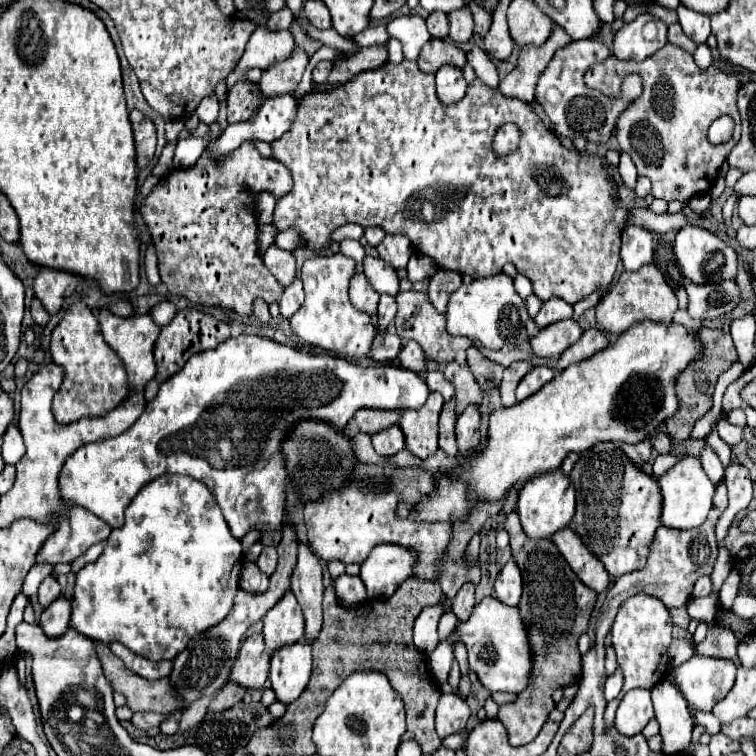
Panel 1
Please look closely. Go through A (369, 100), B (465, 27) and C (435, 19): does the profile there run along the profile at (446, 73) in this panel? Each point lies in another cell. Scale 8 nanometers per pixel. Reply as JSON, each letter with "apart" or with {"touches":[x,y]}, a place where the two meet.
{"A":{"touches":[439,100]},"B":"apart","C":"apart"}

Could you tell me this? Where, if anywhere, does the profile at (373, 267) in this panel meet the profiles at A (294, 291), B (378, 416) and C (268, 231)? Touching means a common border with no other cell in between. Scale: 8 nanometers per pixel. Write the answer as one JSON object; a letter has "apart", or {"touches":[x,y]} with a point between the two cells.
{"A":"apart","B":"apart","C":"apart"}

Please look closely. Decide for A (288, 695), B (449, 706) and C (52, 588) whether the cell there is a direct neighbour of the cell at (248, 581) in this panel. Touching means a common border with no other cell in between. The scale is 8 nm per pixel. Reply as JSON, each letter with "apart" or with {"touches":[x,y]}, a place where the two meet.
{"A":"apart","B":"apart","C":"apart"}

